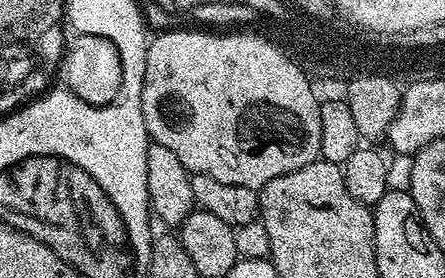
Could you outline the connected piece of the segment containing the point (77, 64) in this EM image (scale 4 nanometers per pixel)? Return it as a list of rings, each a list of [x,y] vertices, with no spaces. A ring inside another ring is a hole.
[[[67,31],[64,36],[64,53],[52,89],[79,99],[89,109],[109,111],[113,105],[122,105],[122,98],[126,98],[126,61],[121,56],[120,48],[116,48],[105,34]]]

